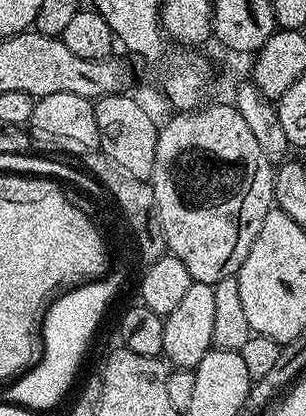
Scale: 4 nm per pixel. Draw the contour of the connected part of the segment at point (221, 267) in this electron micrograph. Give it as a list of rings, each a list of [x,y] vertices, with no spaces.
[[[203,104],[193,110],[172,113],[172,118],[159,126],[157,160],[153,160],[153,172],[149,181],[156,196],[157,221],[164,230],[167,250],[174,254],[177,260],[181,260],[181,264],[185,264],[185,268],[189,268],[189,276],[192,280],[214,286],[216,282],[238,275],[245,256],[249,256],[249,248],[253,248],[253,240],[257,240],[257,232],[261,232],[261,224],[265,221],[265,216],[275,206],[275,171],[273,164],[265,156],[265,152],[261,152],[256,138],[253,137],[253,131],[249,129],[249,124],[245,124],[241,112],[237,112],[234,105],[207,105]]]

